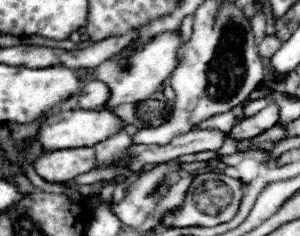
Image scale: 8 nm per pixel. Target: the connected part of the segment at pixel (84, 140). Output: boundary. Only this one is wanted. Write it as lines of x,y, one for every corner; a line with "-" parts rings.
73,108
59,112
59,116
51,116
39,140
43,140
43,146
47,150
95,146
97,142
121,132
123,126
123,120
119,120
119,116
111,110
97,112

